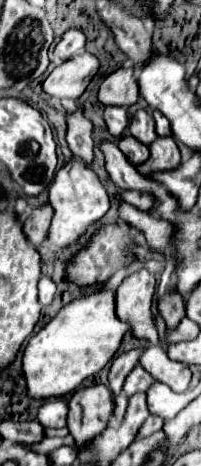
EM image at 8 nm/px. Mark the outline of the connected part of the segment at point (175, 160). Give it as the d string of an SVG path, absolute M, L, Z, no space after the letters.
M158 137L150 145L150 157L146 163L136 165L136 169L146 175L162 169L176 169L180 165L180 149L172 137Z

